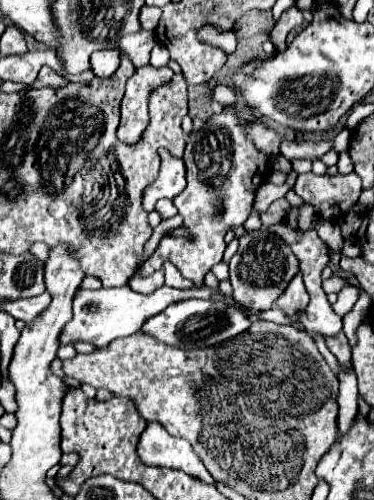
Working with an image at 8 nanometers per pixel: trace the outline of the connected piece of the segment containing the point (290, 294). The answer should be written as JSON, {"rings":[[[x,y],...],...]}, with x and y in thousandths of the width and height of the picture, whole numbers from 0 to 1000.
{"rings":[[[797,544],[781,564],[770,568],[770,576],[754,584],[754,592],[738,600],[743,616],[754,616],[775,636],[791,640],[791,624],[807,620],[818,608],[824,608],[824,584],[813,576],[813,564],[807,564],[807,548]]]}

